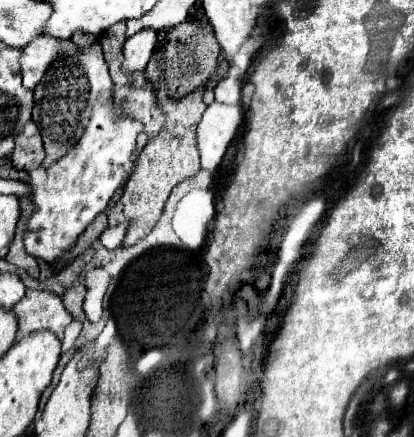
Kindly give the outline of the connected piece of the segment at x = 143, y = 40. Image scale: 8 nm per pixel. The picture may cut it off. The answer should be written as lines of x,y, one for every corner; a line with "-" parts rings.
148,28
130,36
124,44
124,66
122,66
122,70
126,74
146,70
148,60
152,58
156,44
158,44
158,32
148,30

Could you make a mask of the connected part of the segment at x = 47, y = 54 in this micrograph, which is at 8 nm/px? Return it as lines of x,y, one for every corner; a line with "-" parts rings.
40,36
28,48
22,48
22,80
24,86
34,90
44,78
50,64
62,56
76,56
76,44
72,40
60,40
54,36

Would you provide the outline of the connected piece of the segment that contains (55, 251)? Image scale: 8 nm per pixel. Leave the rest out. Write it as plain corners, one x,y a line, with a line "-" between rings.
112,100
96,104
84,136
76,142
68,156
60,158
46,170
48,180
44,188
32,192
34,214
28,220
24,238
28,254
42,258
48,264
56,264
68,256
78,236
108,206
112,194
132,174
136,166
134,148
138,134
140,124
136,124
130,116
118,116

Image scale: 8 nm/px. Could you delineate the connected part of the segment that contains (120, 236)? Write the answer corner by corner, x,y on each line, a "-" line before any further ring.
122,222
122,224
114,226
114,228
106,228
106,230
102,232
102,236
100,236
102,246
106,246
108,250
114,250
114,248
122,246
122,240
124,240
124,236
126,236
128,226
130,226
130,222

